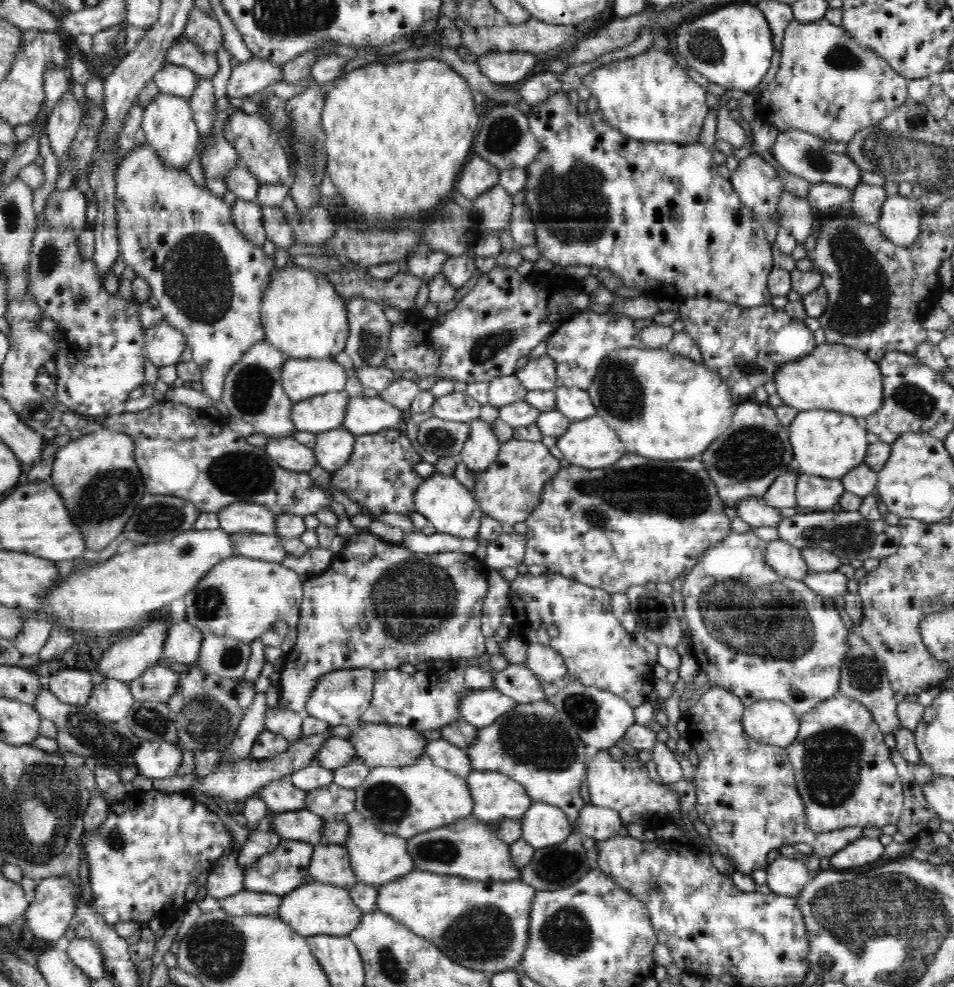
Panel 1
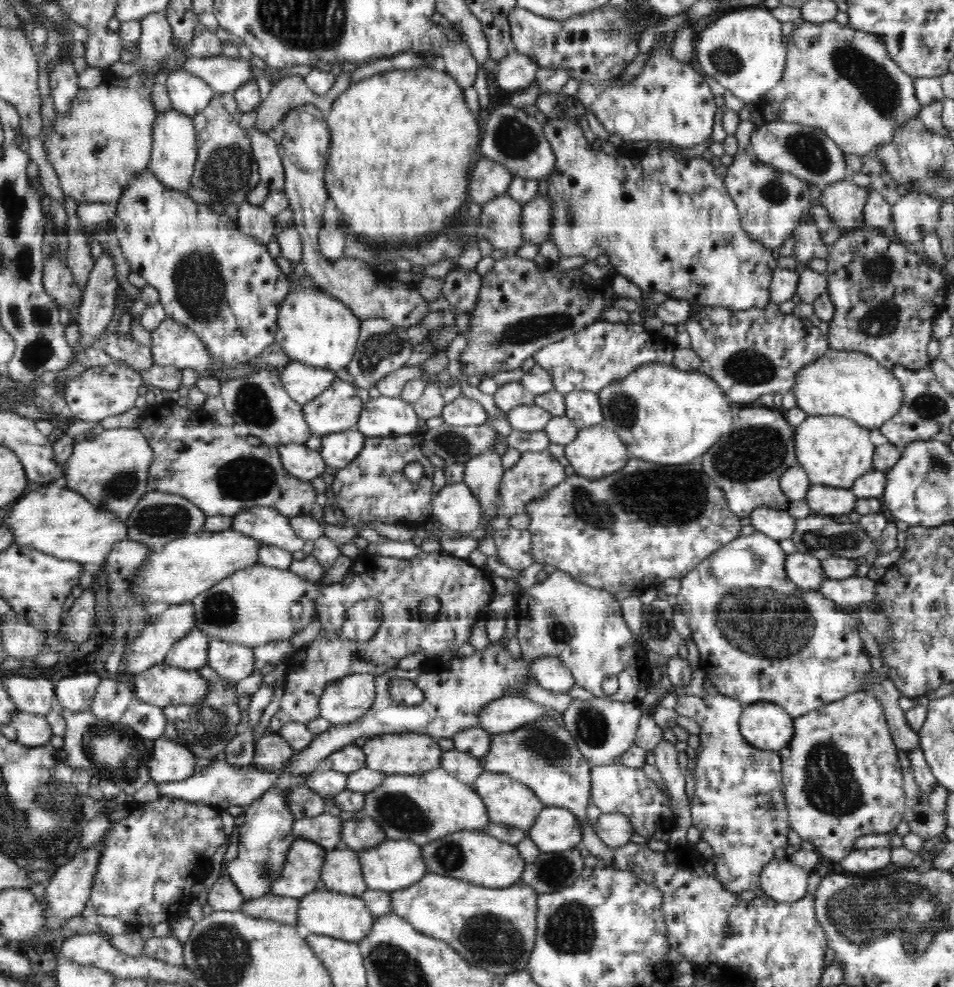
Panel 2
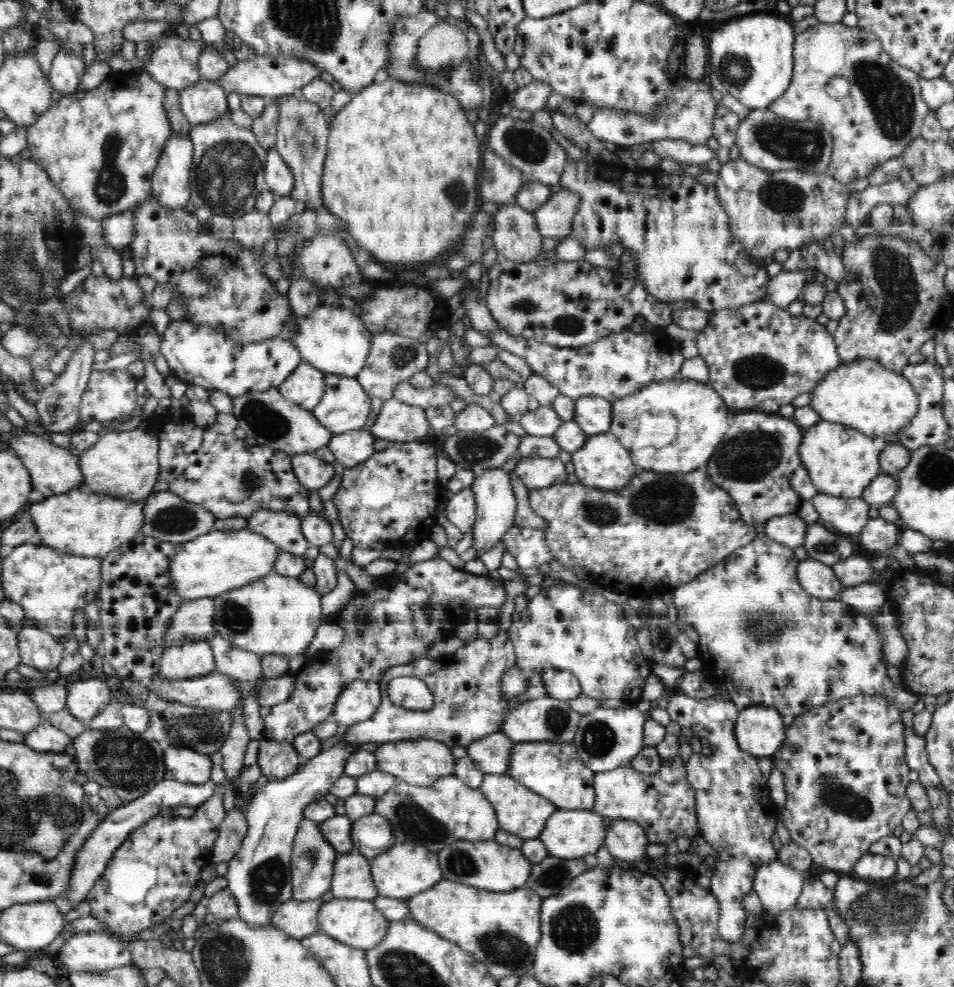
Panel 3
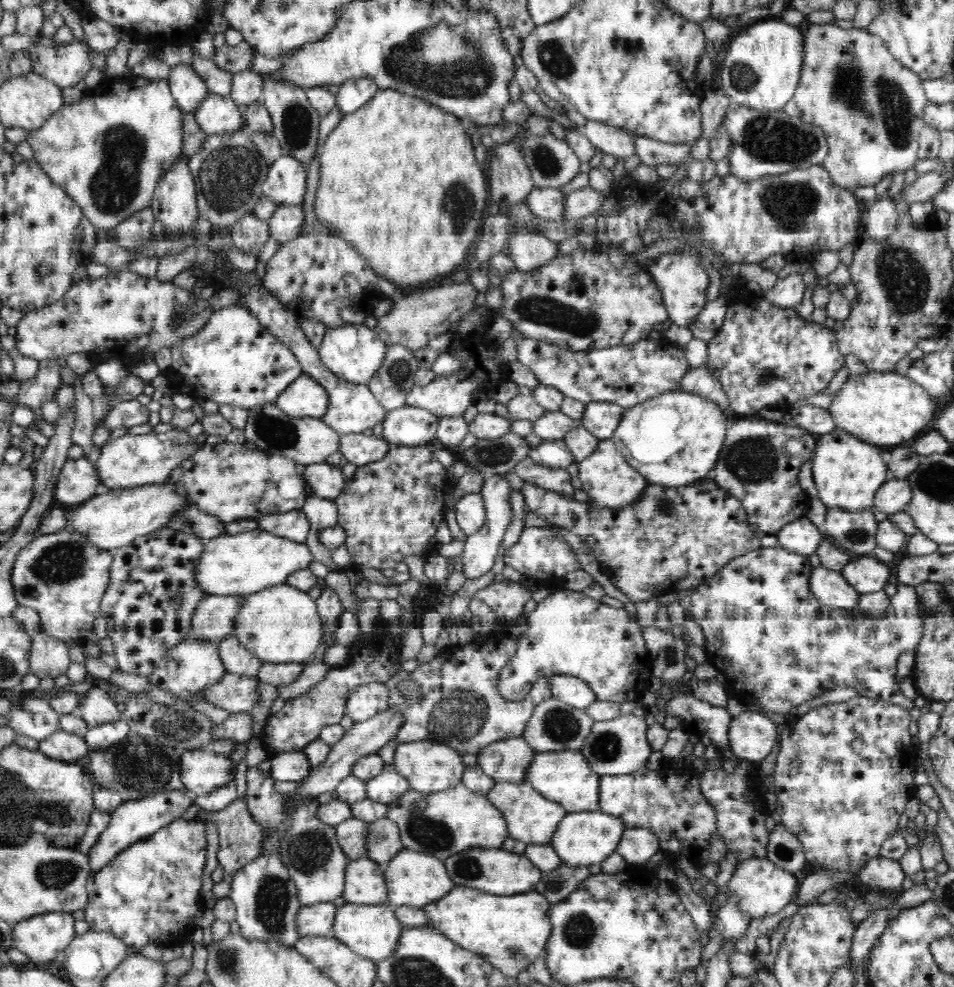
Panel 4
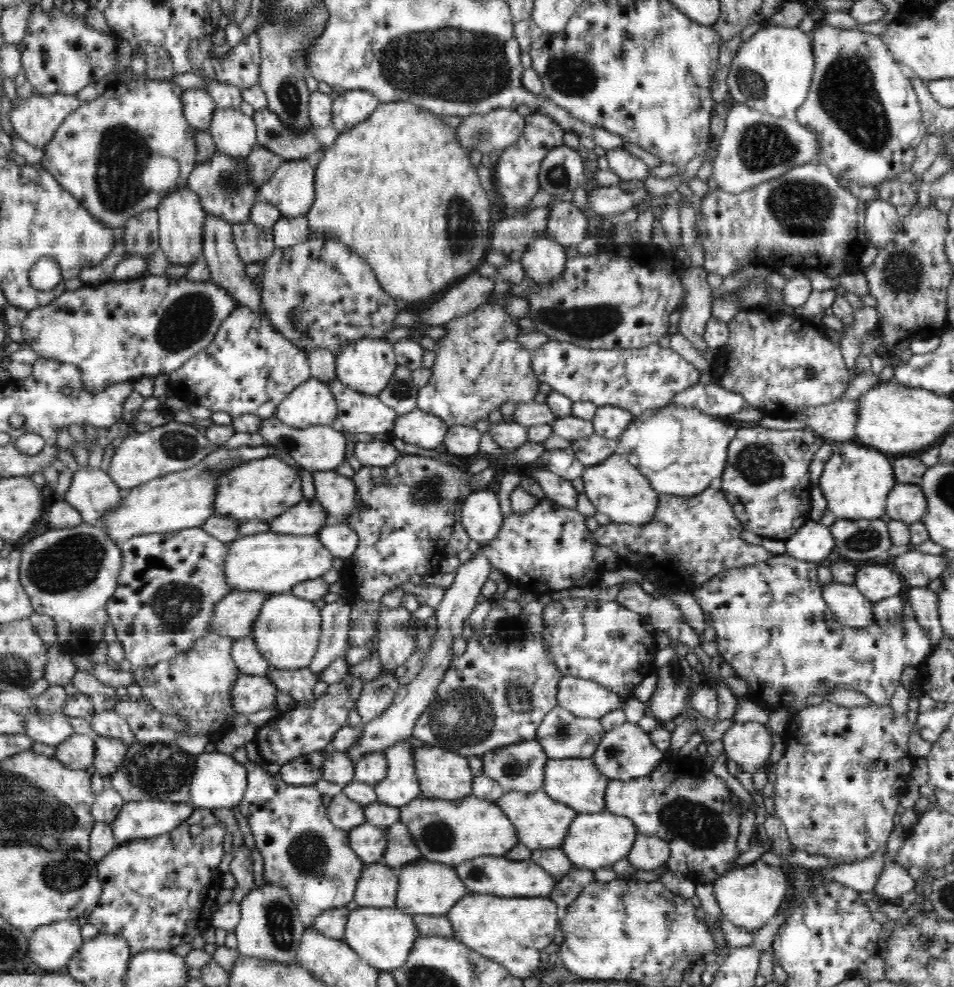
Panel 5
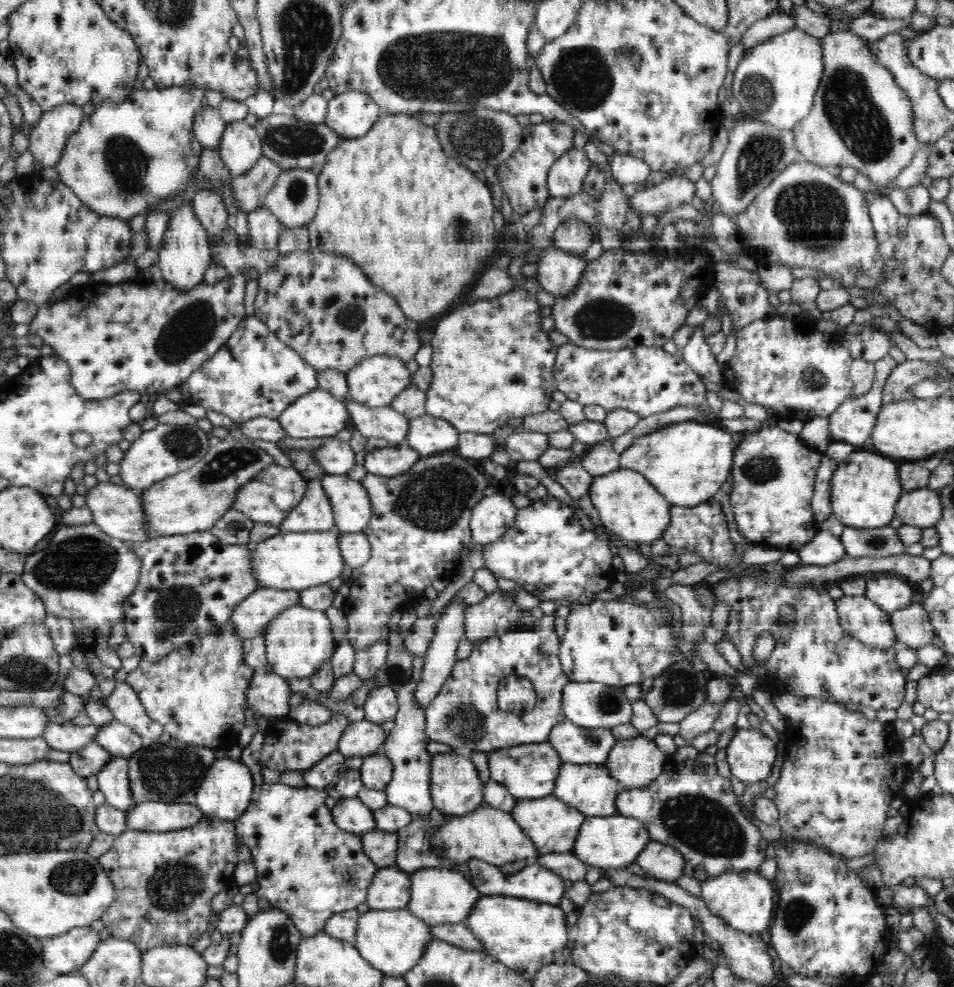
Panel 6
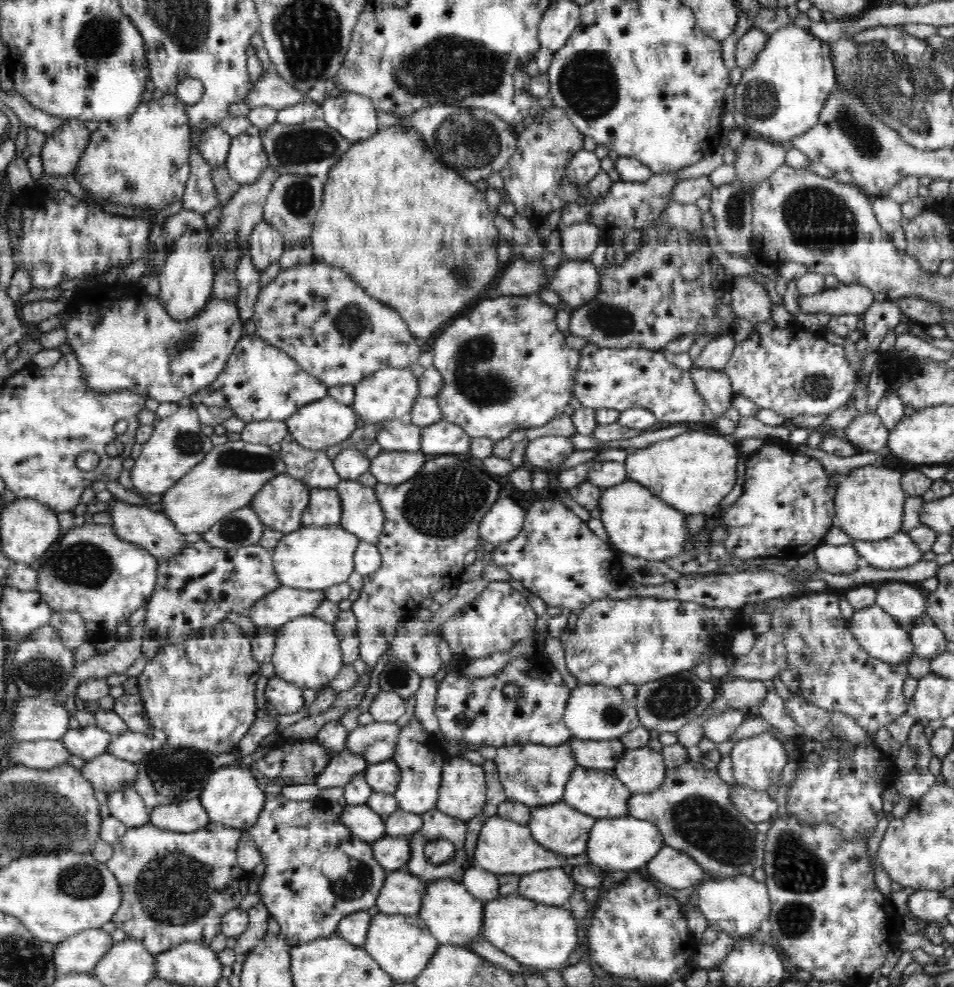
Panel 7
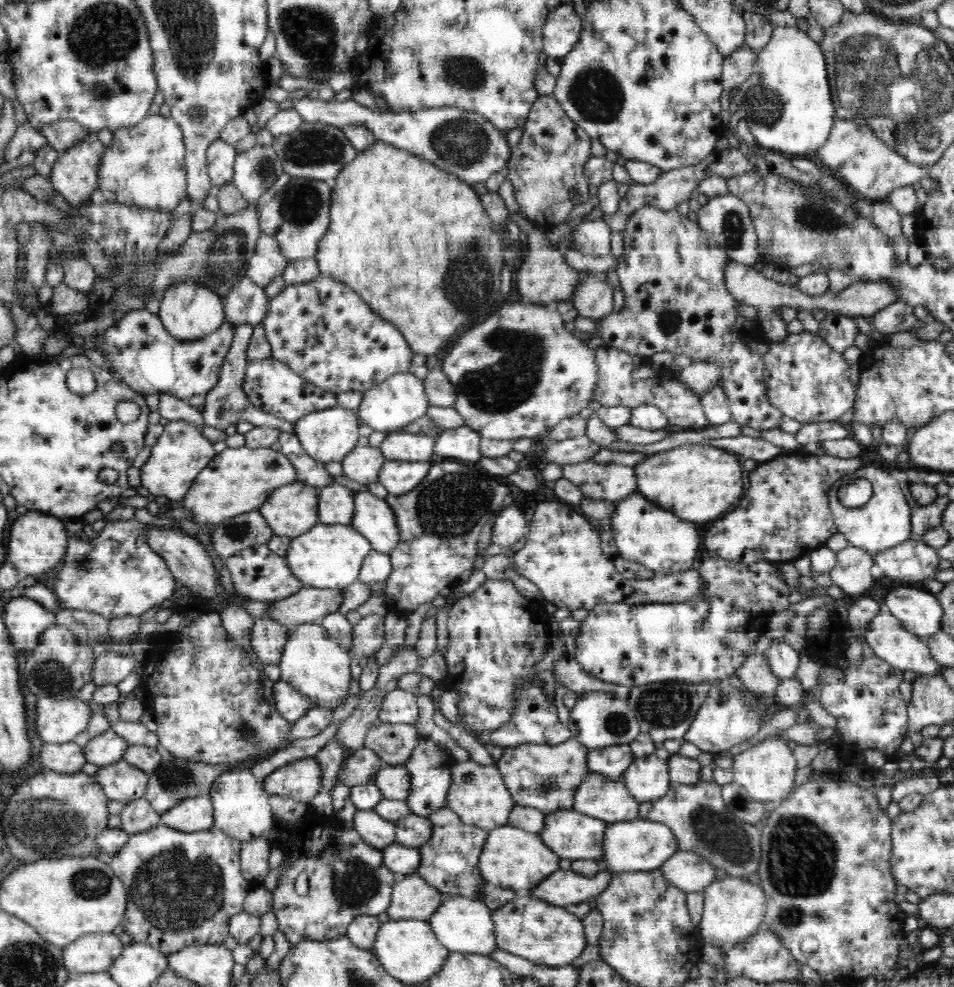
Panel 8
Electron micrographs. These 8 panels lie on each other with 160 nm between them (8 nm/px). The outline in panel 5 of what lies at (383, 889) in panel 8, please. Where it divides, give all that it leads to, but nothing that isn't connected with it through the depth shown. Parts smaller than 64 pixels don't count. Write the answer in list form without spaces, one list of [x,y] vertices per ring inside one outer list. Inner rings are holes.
[[[248,760],[243,765],[248,772],[248,784],[245,790],[244,798],[239,805],[242,812],[242,816],[246,818],[251,828],[253,838],[255,840],[256,848],[258,848],[260,854],[263,857],[264,864],[264,880],[269,884],[276,884],[276,886],[284,887],[284,890],[288,891],[288,896],[292,897],[292,902],[296,903],[296,908],[299,912],[299,917],[304,923],[305,928],[311,927],[314,922],[315,916],[318,916],[324,910],[330,910],[333,908],[346,907],[346,904],[353,900],[355,894],[355,886],[358,885],[360,878],[362,878],[362,870],[367,867],[363,860],[358,858],[358,855],[352,850],[351,845],[348,842],[348,833],[344,829],[338,828],[335,824],[331,823],[328,817],[326,806],[324,806],[323,795],[316,789],[315,785],[290,785],[284,783],[278,775],[273,775],[264,768],[264,766],[254,763],[252,760]]]

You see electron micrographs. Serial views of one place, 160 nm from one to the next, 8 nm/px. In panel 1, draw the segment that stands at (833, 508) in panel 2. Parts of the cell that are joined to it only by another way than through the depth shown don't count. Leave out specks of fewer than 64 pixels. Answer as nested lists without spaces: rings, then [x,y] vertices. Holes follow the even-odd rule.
[[[798,473],[795,486],[797,508],[800,511],[827,511],[839,503],[844,494],[840,479]]]

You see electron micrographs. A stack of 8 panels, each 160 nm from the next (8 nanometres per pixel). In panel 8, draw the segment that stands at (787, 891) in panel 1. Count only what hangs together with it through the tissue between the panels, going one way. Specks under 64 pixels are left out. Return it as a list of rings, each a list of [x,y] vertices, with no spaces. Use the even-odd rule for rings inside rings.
[[[726,876],[710,884],[703,892],[705,899],[698,927],[705,944],[713,947],[736,946],[762,927],[767,906],[766,895],[760,885],[751,884],[746,878]]]

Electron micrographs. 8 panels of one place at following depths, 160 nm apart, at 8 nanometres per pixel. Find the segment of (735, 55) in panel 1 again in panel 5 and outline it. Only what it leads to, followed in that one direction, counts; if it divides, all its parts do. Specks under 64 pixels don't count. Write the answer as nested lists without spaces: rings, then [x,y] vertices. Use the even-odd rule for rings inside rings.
[[[763,26],[736,49],[727,76],[729,94],[734,102],[776,117],[793,117],[807,99],[815,67],[810,34],[799,27]]]

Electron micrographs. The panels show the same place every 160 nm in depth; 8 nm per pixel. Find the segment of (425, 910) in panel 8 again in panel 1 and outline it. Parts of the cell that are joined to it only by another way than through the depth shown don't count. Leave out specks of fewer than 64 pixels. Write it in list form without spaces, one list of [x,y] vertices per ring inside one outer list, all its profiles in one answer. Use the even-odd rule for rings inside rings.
[[[313,845],[314,852],[308,866],[308,875],[314,881],[345,889],[352,889],[359,882],[352,871],[348,849],[342,845]]]

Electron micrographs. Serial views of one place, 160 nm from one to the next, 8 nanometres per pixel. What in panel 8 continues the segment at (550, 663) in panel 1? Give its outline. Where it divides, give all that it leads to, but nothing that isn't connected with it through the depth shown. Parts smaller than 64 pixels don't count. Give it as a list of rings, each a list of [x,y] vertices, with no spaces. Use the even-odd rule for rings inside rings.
[[[589,692],[582,695],[569,712],[567,727],[571,737],[589,750],[630,744],[641,734],[636,716],[629,709],[627,701],[606,693]]]

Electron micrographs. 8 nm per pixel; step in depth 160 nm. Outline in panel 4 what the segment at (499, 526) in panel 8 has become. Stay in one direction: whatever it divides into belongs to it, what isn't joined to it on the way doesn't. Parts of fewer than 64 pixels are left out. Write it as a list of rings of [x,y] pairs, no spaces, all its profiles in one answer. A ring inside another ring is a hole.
[[[466,494],[456,500],[455,513],[458,526],[467,537],[480,532],[486,520],[484,503],[478,494]]]

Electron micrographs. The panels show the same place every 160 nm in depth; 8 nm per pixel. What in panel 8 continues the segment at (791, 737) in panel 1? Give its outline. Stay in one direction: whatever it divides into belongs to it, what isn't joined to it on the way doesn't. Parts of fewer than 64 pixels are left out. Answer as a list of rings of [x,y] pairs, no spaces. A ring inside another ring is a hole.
[[[768,736],[764,742],[735,756],[733,763],[734,781],[744,787],[752,800],[761,803],[773,802],[778,804],[790,798],[795,786],[795,777],[798,770],[796,758],[787,742],[782,737]]]

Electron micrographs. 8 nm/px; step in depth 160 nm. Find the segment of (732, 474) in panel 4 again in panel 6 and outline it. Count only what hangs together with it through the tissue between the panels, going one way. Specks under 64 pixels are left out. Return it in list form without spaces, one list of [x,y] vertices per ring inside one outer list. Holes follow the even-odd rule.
[[[777,426],[760,427],[753,433],[745,434],[740,444],[735,447],[735,456],[731,468],[730,506],[736,512],[735,520],[740,532],[762,546],[798,550],[802,545],[808,544],[819,531],[814,512],[811,511],[811,500],[823,453],[806,445],[800,435],[794,435]]]

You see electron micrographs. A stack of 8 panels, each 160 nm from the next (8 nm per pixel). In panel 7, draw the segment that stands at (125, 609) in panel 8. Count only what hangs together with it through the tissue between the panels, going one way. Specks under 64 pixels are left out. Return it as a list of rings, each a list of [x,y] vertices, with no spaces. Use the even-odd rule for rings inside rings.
[[[87,521],[83,524],[83,526],[74,526],[69,529],[68,532],[60,538],[60,543],[56,544],[55,547],[52,547],[51,550],[44,555],[39,567],[36,568],[37,591],[41,594],[42,600],[48,603],[48,606],[52,608],[53,611],[74,610],[78,612],[78,614],[80,614],[80,616],[84,619],[85,626],[89,633],[94,630],[114,630],[117,626],[120,626],[120,624],[124,624],[124,622],[128,621],[128,617],[133,612],[136,612],[138,608],[144,606],[147,600],[151,598],[153,588],[156,586],[156,581],[158,580],[158,564],[158,559],[145,548],[118,538],[115,528],[110,524],[103,525]]]

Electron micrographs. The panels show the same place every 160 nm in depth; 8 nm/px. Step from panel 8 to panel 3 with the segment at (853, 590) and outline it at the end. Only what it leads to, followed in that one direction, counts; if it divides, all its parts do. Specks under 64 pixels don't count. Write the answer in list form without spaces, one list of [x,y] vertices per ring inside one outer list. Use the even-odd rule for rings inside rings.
[[[796,515],[775,516],[765,524],[766,537],[790,548],[804,545],[807,524]]]

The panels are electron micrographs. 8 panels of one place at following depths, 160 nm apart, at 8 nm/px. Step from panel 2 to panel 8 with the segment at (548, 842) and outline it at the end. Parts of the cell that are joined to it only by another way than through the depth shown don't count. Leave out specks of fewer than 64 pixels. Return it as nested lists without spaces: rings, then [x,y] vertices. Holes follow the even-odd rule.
[[[636,819],[622,823],[607,823],[604,831],[603,859],[599,860],[602,870],[608,873],[633,871],[654,872],[679,850],[675,833],[664,823],[652,820]]]

